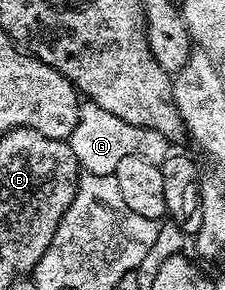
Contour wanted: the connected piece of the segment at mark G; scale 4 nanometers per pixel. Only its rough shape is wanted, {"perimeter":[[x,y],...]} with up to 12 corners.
{"perimeter":[[82,104],[67,140],[78,166],[116,174],[127,155],[160,166],[159,131]]}

